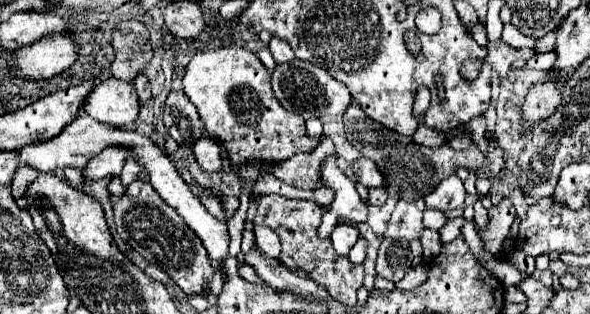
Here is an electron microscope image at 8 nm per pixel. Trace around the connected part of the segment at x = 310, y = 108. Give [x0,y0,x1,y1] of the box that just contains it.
[271,59,353,123]

